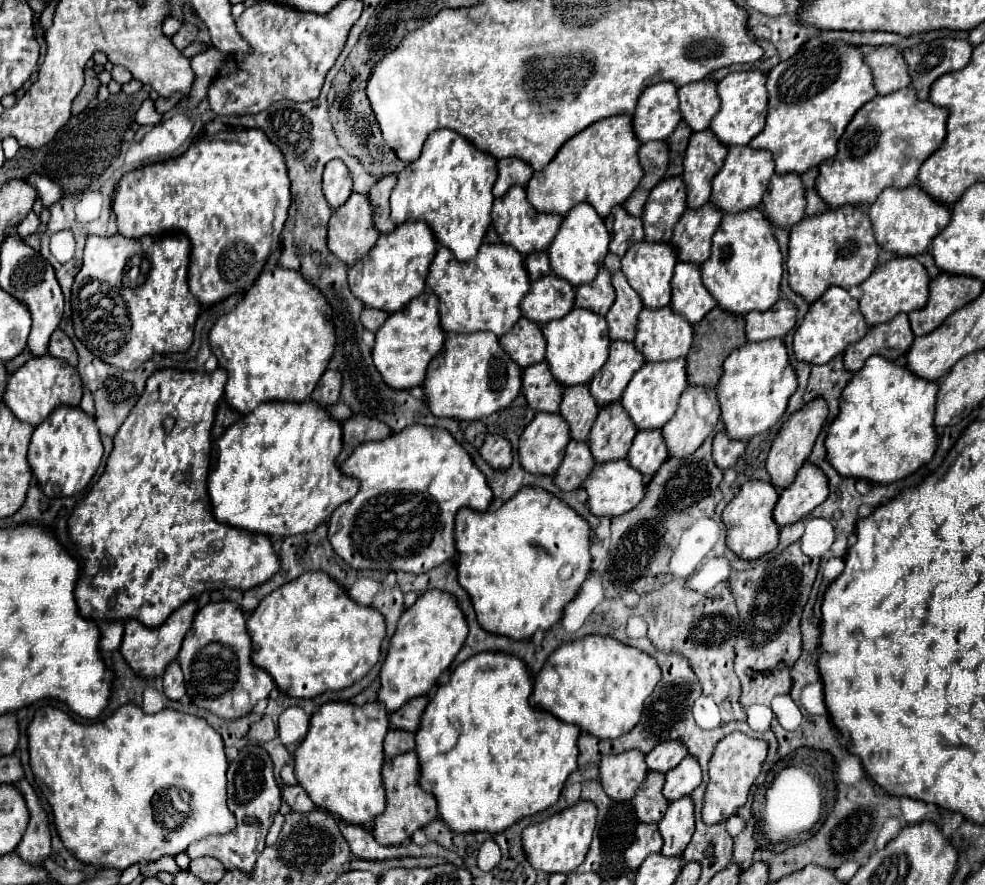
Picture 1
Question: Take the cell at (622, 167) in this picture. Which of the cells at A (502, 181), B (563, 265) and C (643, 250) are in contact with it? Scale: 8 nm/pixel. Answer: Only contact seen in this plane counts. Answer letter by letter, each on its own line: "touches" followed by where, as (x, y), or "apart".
A: touches (529, 180)
B: touches (587, 203)
C: apart

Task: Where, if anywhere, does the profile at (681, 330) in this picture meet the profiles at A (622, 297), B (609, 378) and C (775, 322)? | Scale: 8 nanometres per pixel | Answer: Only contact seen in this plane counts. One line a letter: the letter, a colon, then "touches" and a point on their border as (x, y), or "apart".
A: touches (637, 324)
B: touches (639, 351)
C: apart

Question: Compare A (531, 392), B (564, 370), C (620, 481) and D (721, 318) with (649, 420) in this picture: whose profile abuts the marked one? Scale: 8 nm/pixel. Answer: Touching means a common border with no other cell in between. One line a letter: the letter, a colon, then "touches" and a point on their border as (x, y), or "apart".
A: apart
B: apart
C: apart
D: touches (686, 370)

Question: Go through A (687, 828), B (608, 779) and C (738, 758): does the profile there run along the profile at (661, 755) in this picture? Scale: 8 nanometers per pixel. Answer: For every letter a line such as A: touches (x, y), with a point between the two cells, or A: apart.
A: apart
B: touches (646, 762)
C: apart

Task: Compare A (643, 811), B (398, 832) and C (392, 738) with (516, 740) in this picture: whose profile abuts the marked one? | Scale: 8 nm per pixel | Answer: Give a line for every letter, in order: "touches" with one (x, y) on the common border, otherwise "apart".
A: apart
B: touches (422, 787)
C: touches (415, 740)

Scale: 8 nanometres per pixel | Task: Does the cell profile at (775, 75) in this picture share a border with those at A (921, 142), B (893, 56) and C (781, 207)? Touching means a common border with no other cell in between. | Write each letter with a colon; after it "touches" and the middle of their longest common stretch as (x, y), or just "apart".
A: touches (846, 128)
B: touches (871, 73)
C: touches (787, 172)

